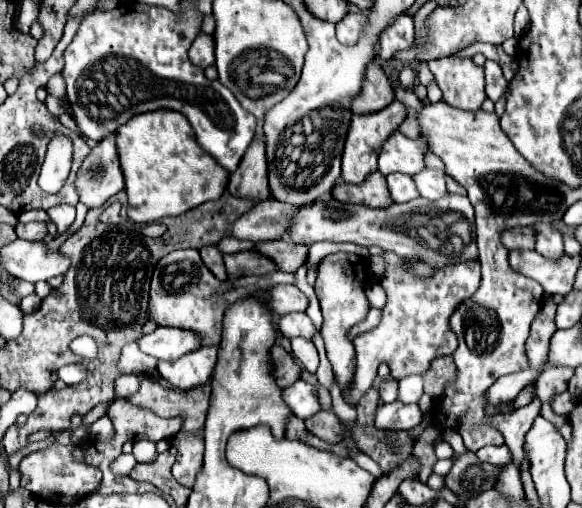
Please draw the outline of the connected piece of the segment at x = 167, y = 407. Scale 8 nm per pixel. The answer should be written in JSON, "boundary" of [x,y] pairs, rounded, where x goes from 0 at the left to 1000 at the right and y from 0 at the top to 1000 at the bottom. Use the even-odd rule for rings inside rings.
{"boundary":[[[234,734],[234,742],[241,746],[241,766],[230,778],[216,781],[227,797],[244,805],[254,801],[265,817],[275,817],[282,825],[313,821],[313,848],[323,852],[337,852],[351,837],[364,778],[361,758],[347,758],[337,770],[316,778],[309,770],[299,774],[278,766],[265,746],[247,734]]]}

